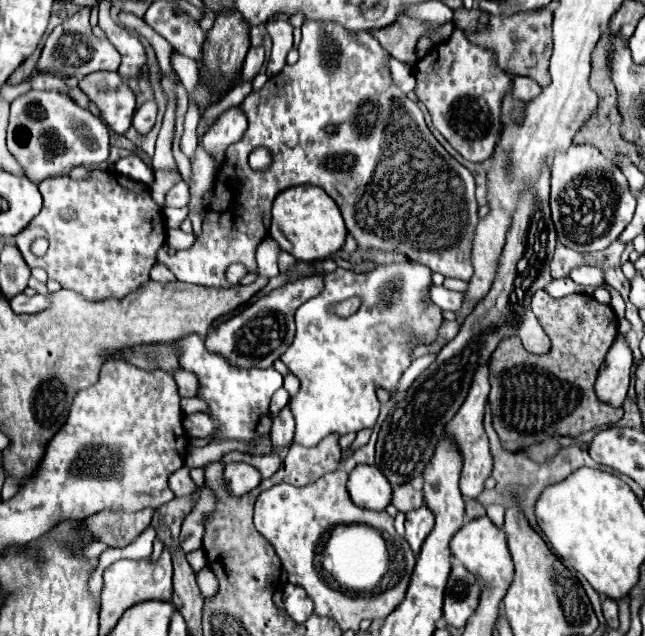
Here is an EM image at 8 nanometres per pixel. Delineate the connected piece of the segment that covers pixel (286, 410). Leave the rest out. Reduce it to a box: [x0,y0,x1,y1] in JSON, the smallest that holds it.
[270,407,294,453]

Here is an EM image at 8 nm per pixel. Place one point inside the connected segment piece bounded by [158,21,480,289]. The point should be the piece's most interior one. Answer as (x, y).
(336, 121)

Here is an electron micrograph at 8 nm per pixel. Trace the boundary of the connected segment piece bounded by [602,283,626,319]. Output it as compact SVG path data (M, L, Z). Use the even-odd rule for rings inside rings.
M608 284L602 285L605 289L607 289L611 295L611 303L610 306L612 306L612 309L614 311L614 314L616 315L617 319L624 318L625 316L625 302L623 298L621 297L620 293L609 286Z

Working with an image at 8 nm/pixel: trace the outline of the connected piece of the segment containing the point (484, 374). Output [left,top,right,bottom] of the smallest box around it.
[446,361,492,499]

